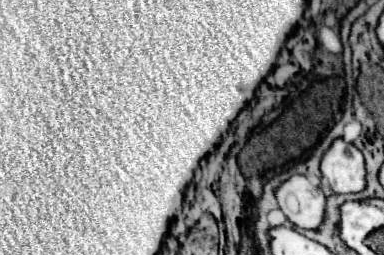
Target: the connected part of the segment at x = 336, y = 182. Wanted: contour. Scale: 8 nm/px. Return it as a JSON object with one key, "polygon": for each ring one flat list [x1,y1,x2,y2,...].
{"polygon":[[343,139,333,141,329,151,323,155,321,175,335,193,359,193,363,187,367,187,363,153]]}

